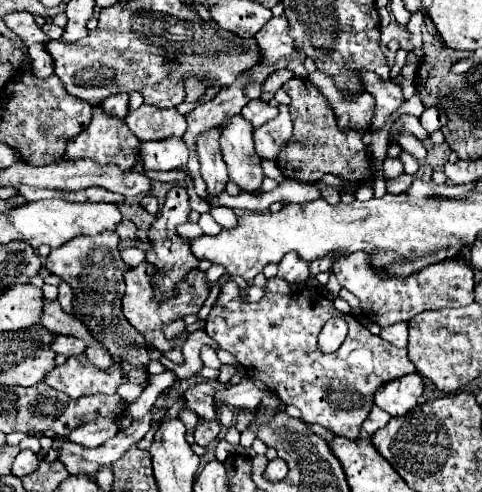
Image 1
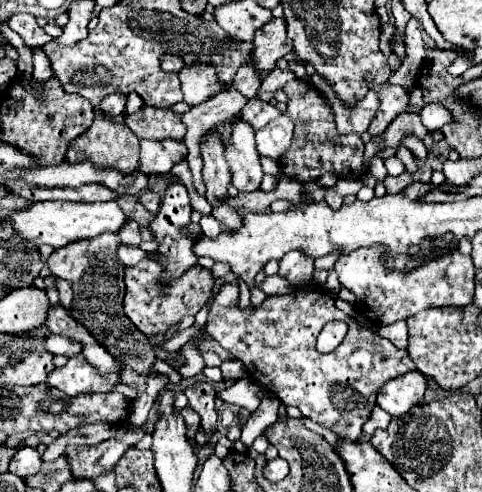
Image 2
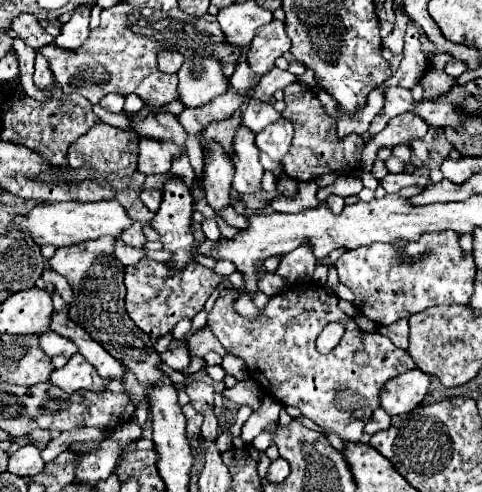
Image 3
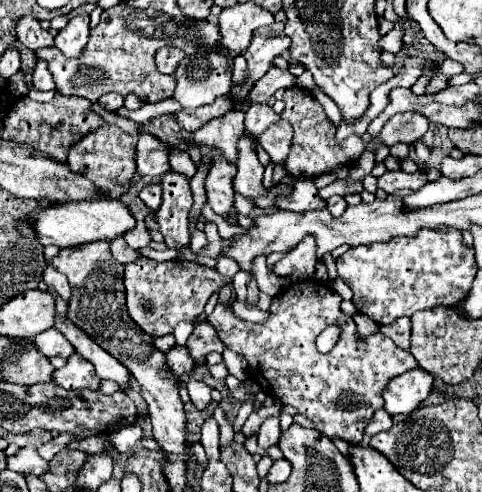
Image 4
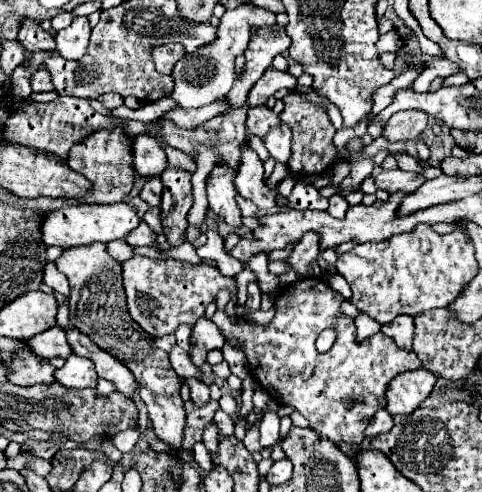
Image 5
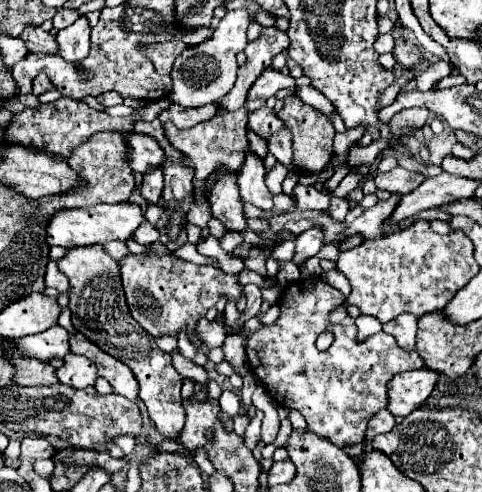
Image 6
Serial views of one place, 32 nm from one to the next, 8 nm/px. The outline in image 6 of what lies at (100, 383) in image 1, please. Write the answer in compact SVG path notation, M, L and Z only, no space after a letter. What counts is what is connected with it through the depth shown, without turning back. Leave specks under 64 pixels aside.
M68 354L64 358L64 366L56 370L56 376L60 380L60 384L72 386L72 388L86 388L86 386L94 386L96 384L96 364L92 360L88 360L86 356L78 356L78 354Z

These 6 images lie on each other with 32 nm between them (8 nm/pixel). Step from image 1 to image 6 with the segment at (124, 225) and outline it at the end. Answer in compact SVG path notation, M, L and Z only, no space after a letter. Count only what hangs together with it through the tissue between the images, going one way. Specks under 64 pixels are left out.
M142 224L142 228L140 230L136 230L134 234L132 234L132 240L134 242L138 242L138 244L144 244L144 246L148 246L148 244L152 244L152 242L156 242L158 240L158 236L160 236L160 232L152 226L152 224Z

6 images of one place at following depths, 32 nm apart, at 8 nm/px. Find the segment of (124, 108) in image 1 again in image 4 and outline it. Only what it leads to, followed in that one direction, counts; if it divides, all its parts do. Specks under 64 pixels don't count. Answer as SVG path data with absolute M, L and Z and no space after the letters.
M104 94L102 96L102 106L110 112L118 112L124 106L124 98L120 94Z

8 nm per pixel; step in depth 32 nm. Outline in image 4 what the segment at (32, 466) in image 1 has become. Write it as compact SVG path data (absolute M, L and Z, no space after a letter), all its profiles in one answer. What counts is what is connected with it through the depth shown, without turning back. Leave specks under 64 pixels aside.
M28 444L20 448L14 456L8 458L8 470L14 470L18 474L36 474L42 476L48 468L48 462L40 458L34 444Z

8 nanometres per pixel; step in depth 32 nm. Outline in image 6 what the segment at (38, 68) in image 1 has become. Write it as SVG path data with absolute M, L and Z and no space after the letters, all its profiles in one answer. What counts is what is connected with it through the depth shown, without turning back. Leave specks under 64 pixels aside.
M40 72L34 80L32 80L32 86L34 86L34 96L38 96L38 94L44 94L44 92L48 92L48 90L52 90L52 82L48 80L48 76L44 74L44 72Z

